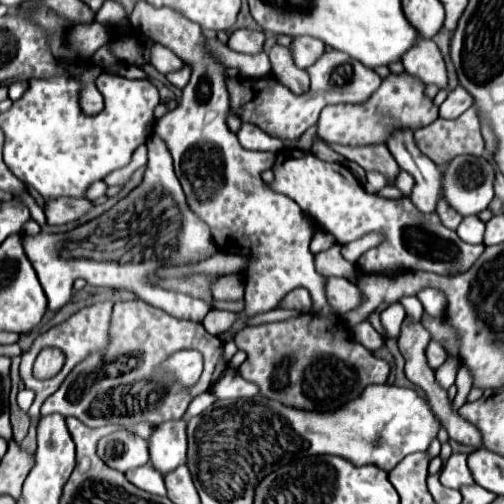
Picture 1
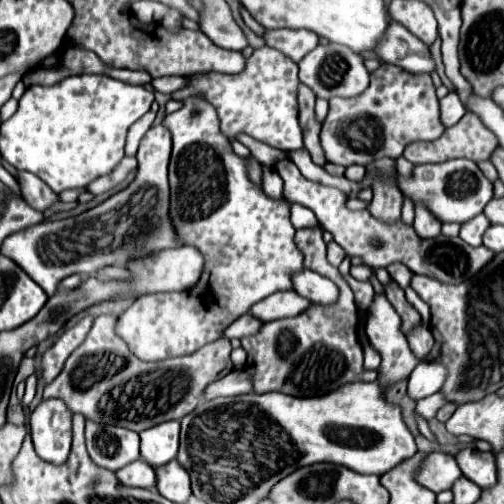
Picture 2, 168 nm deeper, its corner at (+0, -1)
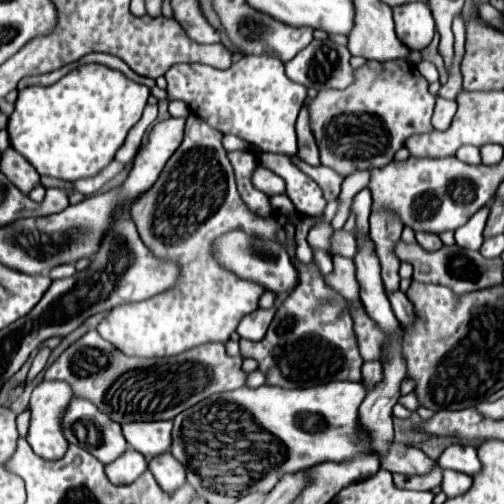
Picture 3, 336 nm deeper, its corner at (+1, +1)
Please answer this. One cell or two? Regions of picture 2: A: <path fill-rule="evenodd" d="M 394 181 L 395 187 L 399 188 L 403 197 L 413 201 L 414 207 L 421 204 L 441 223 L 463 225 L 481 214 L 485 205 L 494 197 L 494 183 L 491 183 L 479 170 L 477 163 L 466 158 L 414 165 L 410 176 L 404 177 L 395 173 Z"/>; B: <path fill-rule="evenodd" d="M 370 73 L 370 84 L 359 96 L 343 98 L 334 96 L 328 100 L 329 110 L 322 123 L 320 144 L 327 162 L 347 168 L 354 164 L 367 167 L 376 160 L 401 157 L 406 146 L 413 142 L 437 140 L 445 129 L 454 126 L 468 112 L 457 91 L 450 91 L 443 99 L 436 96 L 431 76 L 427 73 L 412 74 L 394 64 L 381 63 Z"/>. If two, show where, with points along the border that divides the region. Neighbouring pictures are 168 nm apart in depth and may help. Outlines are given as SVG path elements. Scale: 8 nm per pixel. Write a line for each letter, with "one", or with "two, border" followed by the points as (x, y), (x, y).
A: one
B: two, border (439, 99), (439, 118), (446, 128)

